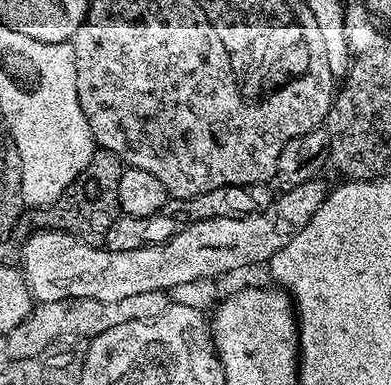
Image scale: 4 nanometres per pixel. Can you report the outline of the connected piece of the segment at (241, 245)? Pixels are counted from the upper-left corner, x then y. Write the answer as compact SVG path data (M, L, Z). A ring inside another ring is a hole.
M315 179L308 183L300 183L300 187L279 192L270 204L257 213L248 213L244 217L206 217L202 221L192 221L173 233L168 240L158 245L142 244L136 251L112 251L105 247L97 249L89 240L61 231L34 233L22 249L20 272L26 278L31 297L38 303L65 297L100 299L104 303L113 303L116 299L125 299L128 295L137 295L143 291L172 291L180 283L191 282L192 279L218 279L221 278L221 273L234 273L237 269L246 269L249 265L260 264L261 261L262 264L269 262L270 258L276 255L276 251L280 251L280 247L287 245L321 207L328 189L320 182L321 180Z

